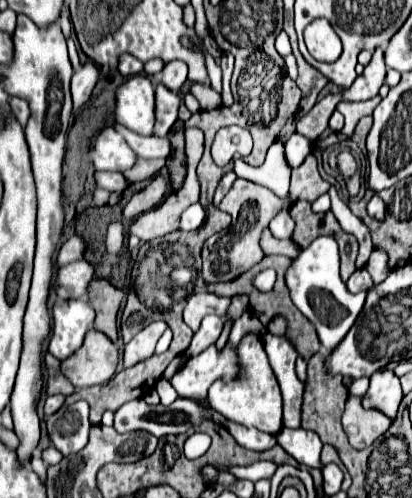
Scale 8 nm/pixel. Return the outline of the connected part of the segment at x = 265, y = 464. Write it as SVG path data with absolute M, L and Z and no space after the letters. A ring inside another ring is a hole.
M259 461L249 467L219 467L219 471L229 471L235 479L249 479L249 481L259 481L263 477L271 477L275 473L277 465L269 461Z

